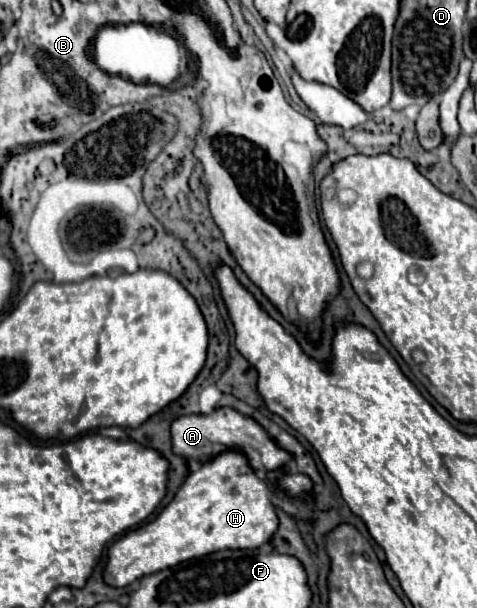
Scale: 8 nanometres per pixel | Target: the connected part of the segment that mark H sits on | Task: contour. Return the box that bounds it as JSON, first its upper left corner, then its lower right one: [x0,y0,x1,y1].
[104,451,278,587]

